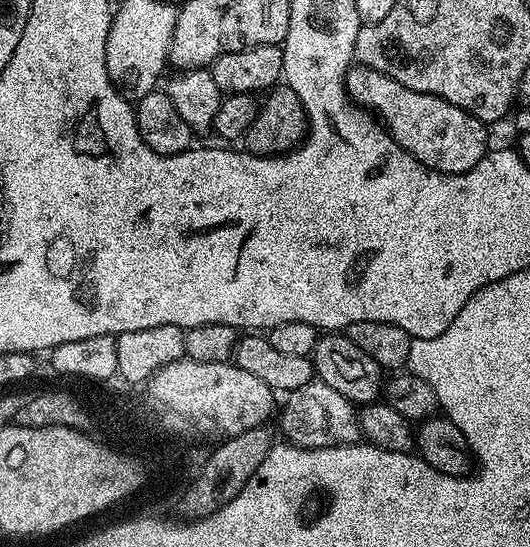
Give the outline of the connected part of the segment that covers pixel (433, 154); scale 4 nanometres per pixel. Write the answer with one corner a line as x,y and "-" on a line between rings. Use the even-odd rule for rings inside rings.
357,64
350,69
349,75
345,78
345,90
356,105
376,115
381,125
388,130
389,135
407,153
415,156
415,160
419,160
427,168
437,170
440,174
466,174
468,170
475,168
475,164
479,164
479,160
483,160
483,156
490,149
489,134
485,131
488,130
486,123
480,122
463,108
439,96
415,92
399,84
399,80
391,80
391,76
383,76
371,68

